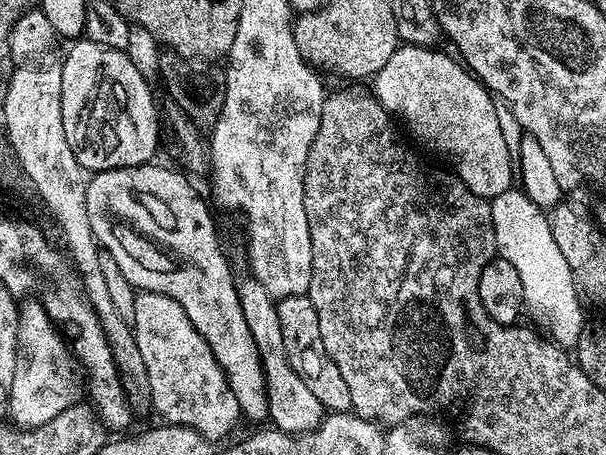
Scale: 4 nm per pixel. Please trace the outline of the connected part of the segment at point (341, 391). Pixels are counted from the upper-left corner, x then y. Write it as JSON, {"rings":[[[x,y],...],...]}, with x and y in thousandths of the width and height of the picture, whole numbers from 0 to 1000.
{"rings":[[[510,646],[477,648],[457,659],[462,697],[462,732],[469,732],[469,776],[475,776],[475,793],[482,793],[482,811],[495,820],[495,837],[515,855],[521,881],[540,905],[578,903],[581,864],[574,864],[574,837],[554,811],[554,793],[541,785],[541,767],[535,767],[535,747],[528,741],[528,697],[521,697],[521,670],[515,670]]]}

